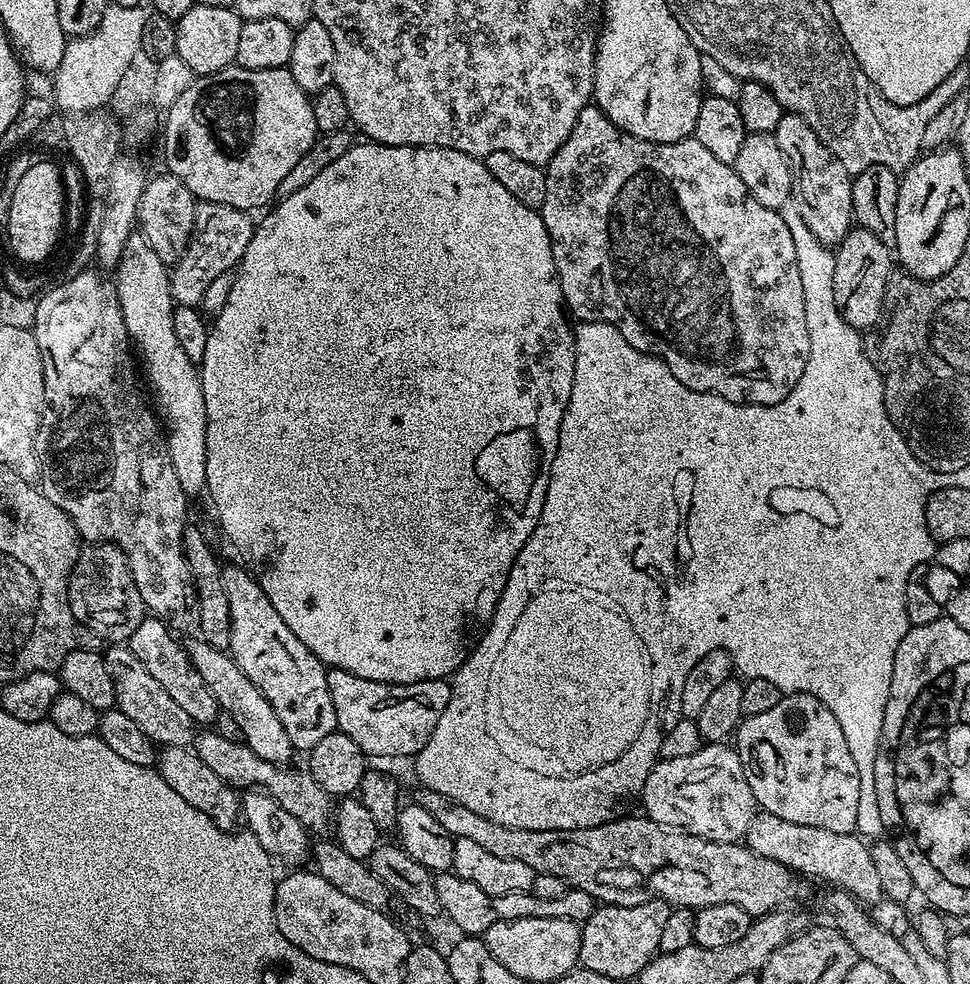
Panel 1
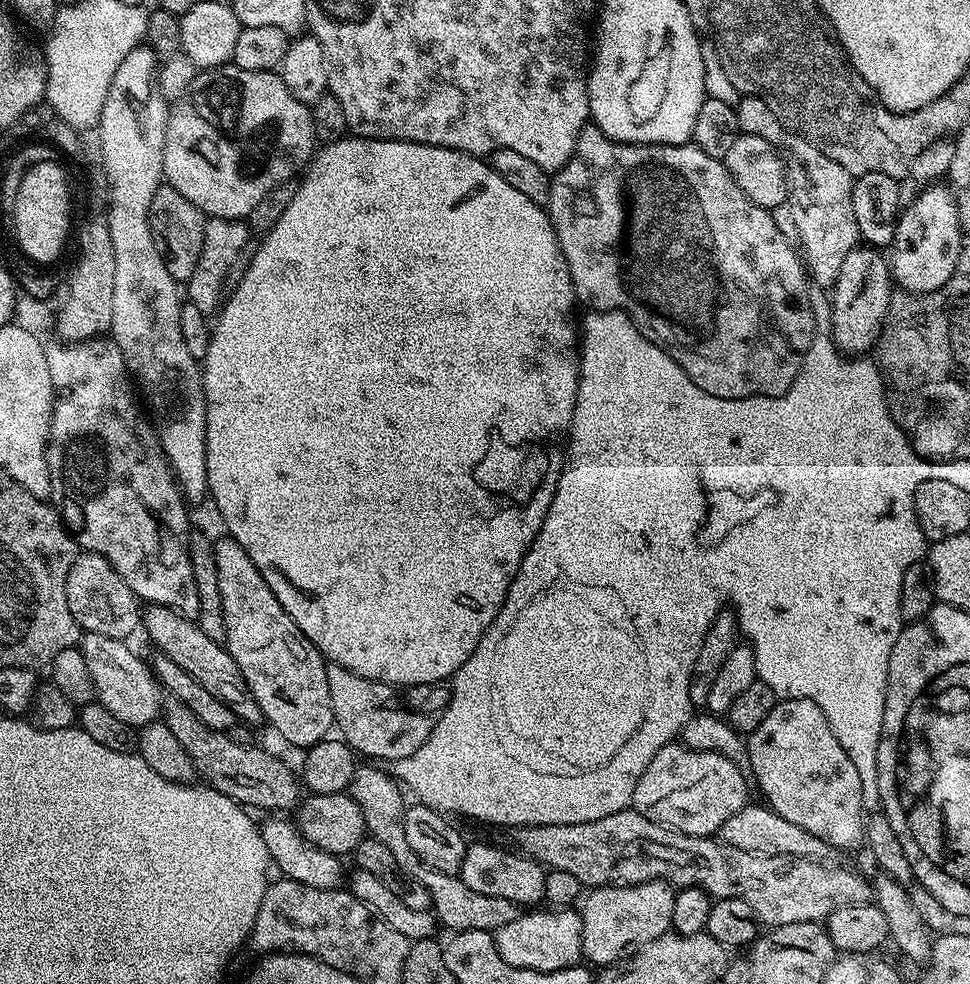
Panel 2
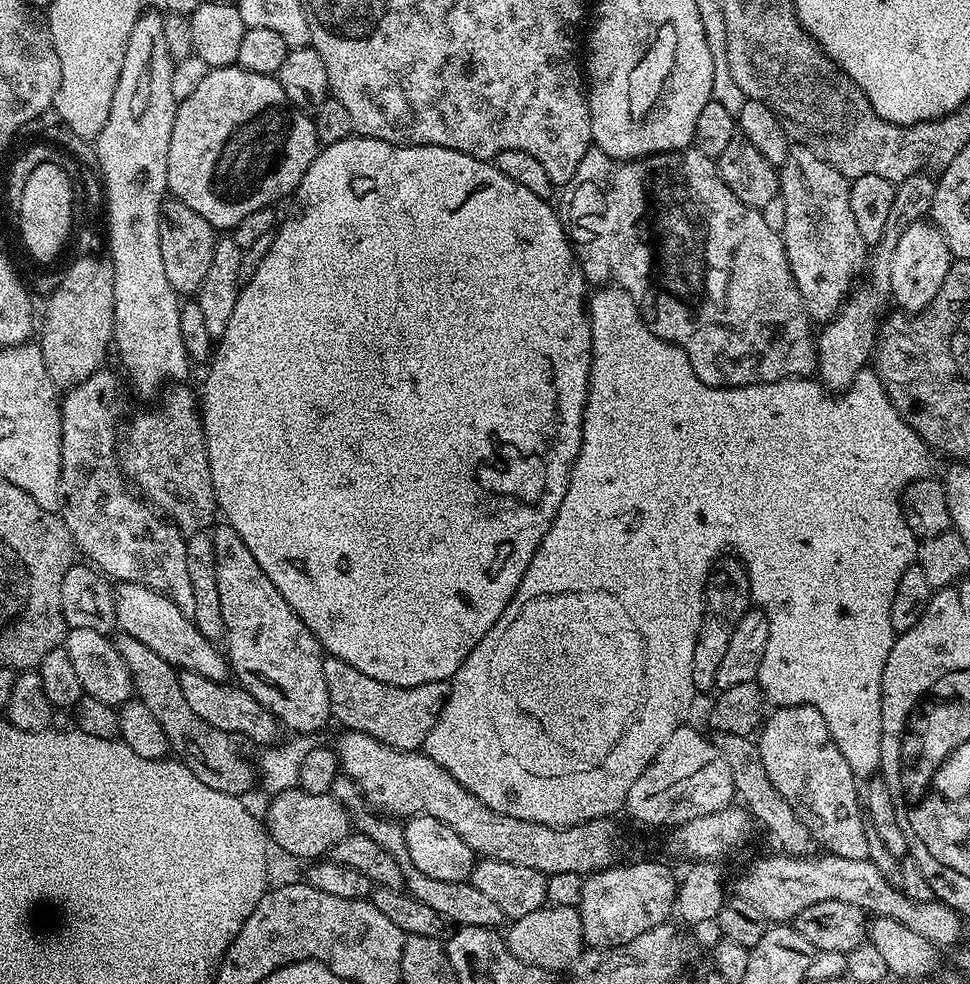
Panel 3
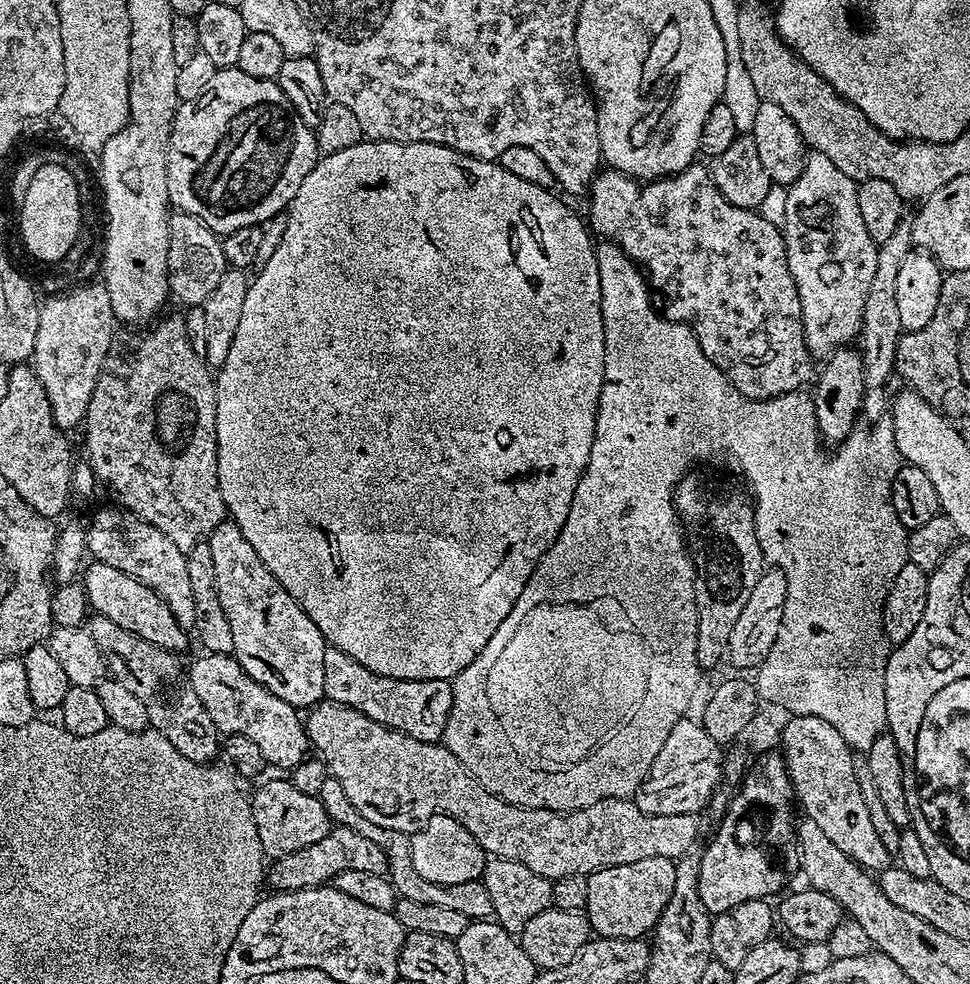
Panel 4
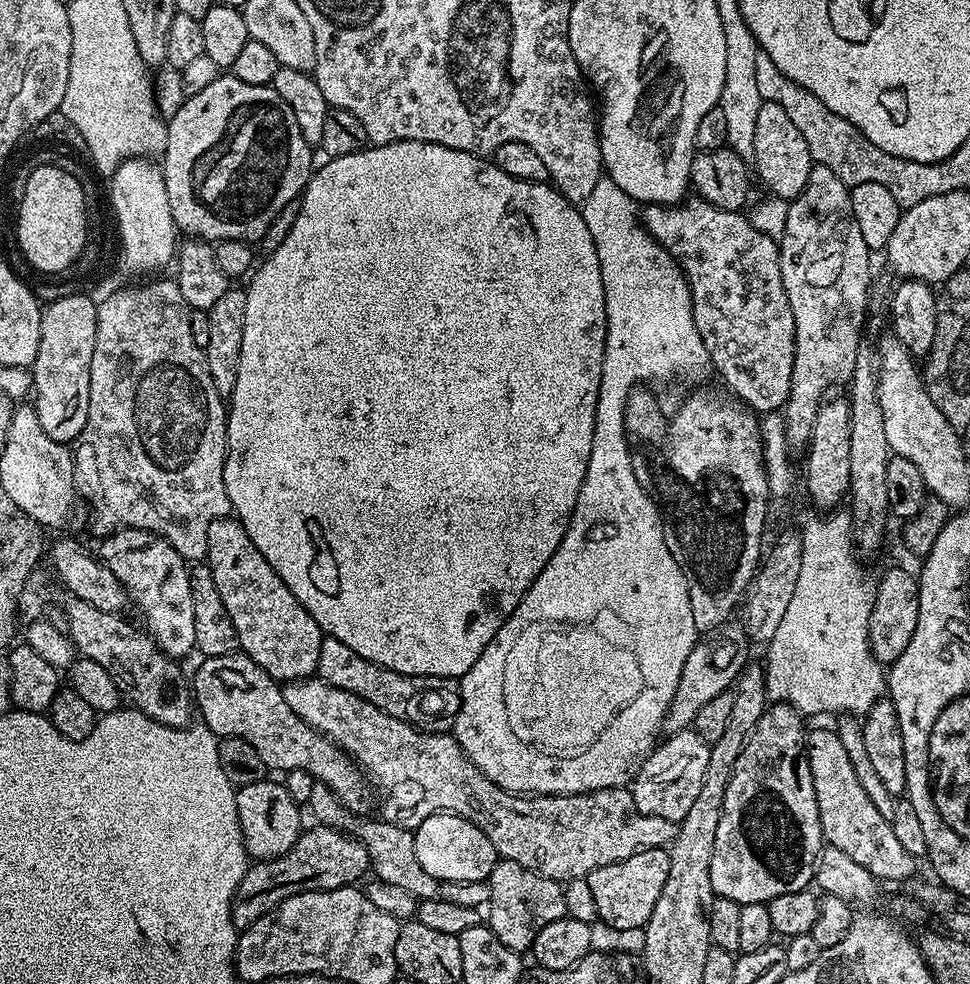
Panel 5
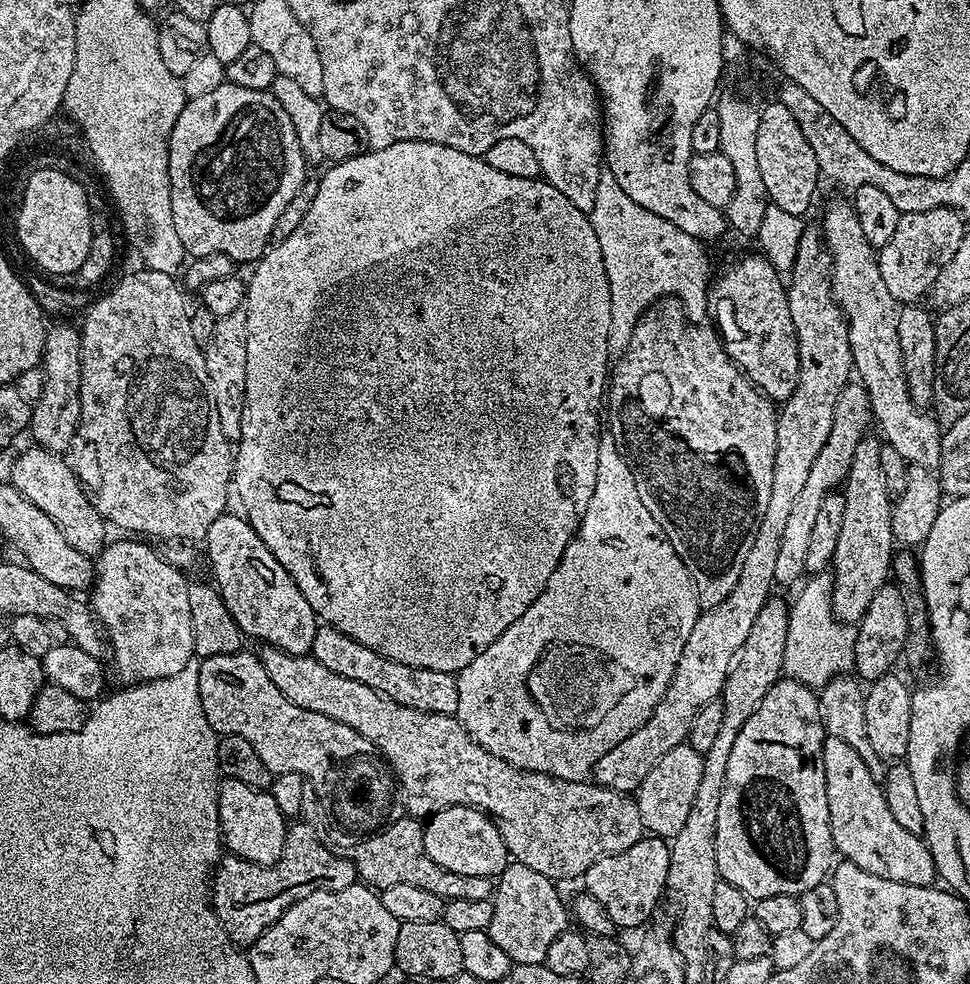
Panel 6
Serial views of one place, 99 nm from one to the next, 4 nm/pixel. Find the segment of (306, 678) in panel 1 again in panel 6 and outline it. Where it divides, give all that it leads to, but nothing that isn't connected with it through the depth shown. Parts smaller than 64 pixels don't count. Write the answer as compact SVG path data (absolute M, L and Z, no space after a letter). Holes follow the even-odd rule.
M240 514L214 518L202 544L208 547L208 560L216 579L214 587L222 602L226 602L226 610L230 610L234 622L238 622L241 633L264 640L260 642L286 654L309 655L318 627L316 611L306 602L291 574L270 554L266 542L254 534L250 522Z

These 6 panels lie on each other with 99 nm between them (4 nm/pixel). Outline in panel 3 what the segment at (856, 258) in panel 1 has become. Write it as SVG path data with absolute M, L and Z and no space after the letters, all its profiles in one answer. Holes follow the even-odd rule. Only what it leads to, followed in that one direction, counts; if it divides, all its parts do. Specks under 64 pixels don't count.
M853 291L833 320L819 329L816 341L816 372L820 382L833 394L847 390L854 378L869 367L878 343L877 297L871 291Z

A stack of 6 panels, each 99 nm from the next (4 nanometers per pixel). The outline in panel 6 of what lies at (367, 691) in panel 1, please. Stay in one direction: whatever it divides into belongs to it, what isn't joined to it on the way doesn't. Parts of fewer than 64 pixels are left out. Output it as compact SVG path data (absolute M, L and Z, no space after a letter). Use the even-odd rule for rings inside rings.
M317 627L310 654L318 662L322 662L326 670L334 670L334 674L342 674L342 678L362 682L362 686L370 686L410 710L447 716L455 716L458 710L458 682L453 673L402 666L402 662L382 658L382 654L370 650L370 646L354 642L354 638L342 634L337 628Z

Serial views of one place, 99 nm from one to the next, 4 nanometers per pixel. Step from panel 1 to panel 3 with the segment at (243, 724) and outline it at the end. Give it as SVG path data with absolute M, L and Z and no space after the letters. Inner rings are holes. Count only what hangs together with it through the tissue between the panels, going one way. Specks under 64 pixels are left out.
M121 583L115 589L116 624L119 631L130 638L138 638L158 658L180 672L202 674L204 678L227 681L230 676L230 664L225 653L217 645L202 638L202 630L193 622L192 617L182 614L182 610L170 598L155 592L145 584Z

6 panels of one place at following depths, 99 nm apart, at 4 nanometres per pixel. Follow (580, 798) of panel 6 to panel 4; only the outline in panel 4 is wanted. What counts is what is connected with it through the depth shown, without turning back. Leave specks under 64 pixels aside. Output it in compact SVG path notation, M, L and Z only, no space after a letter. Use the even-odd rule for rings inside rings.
M327 698L307 709L303 721L311 751L324 761L331 779L342 785L354 810L358 810L358 814L362 814L362 818L367 818L374 826L411 834L419 830L421 823L431 816L452 816L462 826L466 826L466 830L470 830L474 842L478 842L478 846L482 846L489 857L522 862L522 866L530 866L534 874L550 881L566 878L570 874L588 877L591 872L626 862L639 862L641 858L670 858L677 861L695 849L692 847L700 836L701 817L697 813L646 814L638 810L632 798L606 798L602 802L594 802L594 806L567 814L507 804L505 800L490 795L470 776L462 762L458 762L458 758L454 758L454 754L450 754L443 743L418 742L418 738L410 738L393 728L382 726L358 710L336 704Z

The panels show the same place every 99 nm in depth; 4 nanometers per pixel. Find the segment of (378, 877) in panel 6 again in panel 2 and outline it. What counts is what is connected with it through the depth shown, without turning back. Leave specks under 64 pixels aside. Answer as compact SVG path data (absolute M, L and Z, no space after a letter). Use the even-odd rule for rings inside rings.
M364 762L364 765L361 763L356 766L346 792L358 804L359 810L362 810L367 835L371 839L382 842L382 846L386 846L386 850L394 854L394 862L398 862L398 866L402 866L402 870L406 870L410 878L415 878L416 881L422 882L422 886L426 886L426 891L430 893L431 911L437 921L443 927L445 924L456 932L482 930L493 934L502 926L506 926L506 922L514 922L514 918L522 914L521 905L510 902L506 898L494 898L491 894L478 894L478 890L470 890L470 886L466 886L466 882L462 882L459 875L442 874L426 866L422 858L418 858L418 854L410 850L410 842L406 842L404 829L405 793L401 785L389 773L388 777L380 768L383 767L372 762Z

